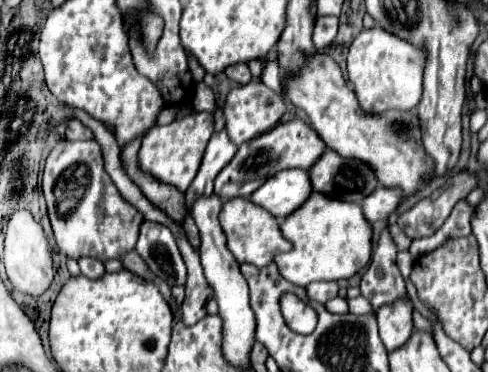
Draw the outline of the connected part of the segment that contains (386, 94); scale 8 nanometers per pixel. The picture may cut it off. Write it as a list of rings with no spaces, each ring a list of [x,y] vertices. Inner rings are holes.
[[[378,25],[364,29],[352,41],[352,47],[348,51],[348,77],[354,85],[360,107],[366,113],[382,113],[388,109],[416,109],[422,97],[422,73],[426,57],[428,53],[424,47],[416,47]]]

